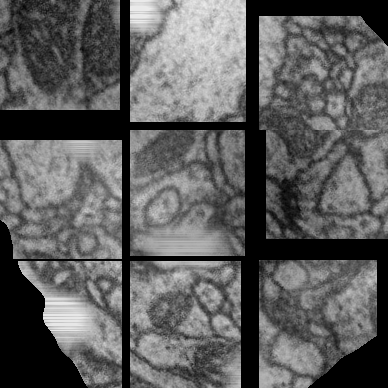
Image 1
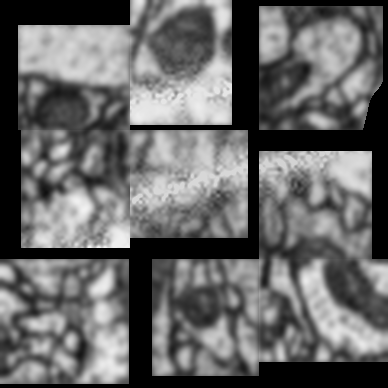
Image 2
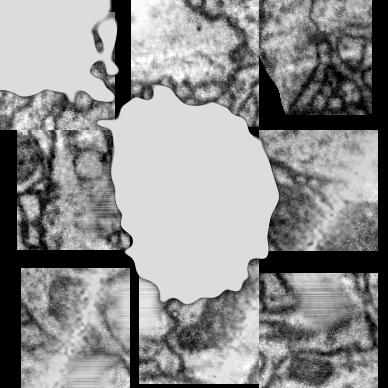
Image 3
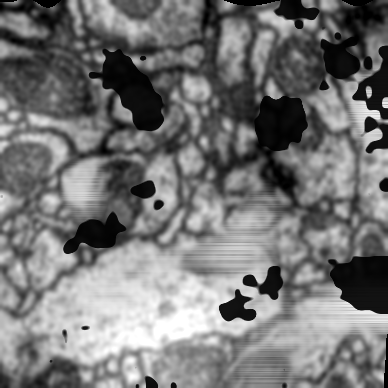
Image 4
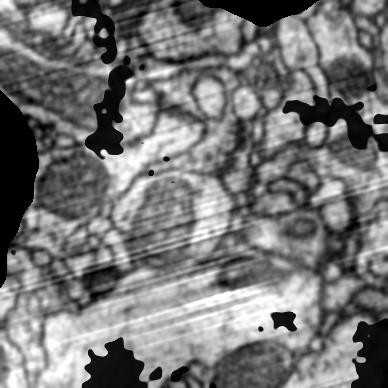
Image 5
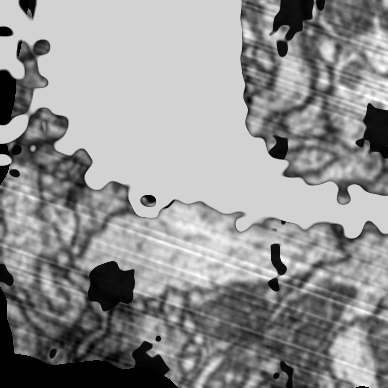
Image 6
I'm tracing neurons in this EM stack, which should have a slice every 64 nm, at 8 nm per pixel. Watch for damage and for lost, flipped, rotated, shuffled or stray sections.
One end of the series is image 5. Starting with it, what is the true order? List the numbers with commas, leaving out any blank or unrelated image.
5, 1, 4, 6, 3, 2

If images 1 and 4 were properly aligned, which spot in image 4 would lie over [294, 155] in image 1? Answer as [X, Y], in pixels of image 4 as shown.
[143, 172]

